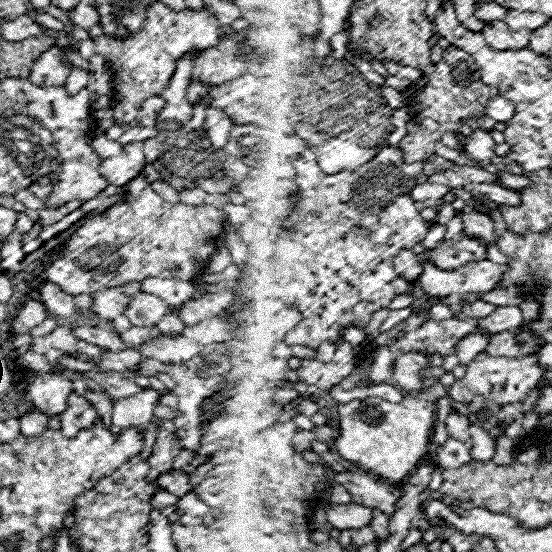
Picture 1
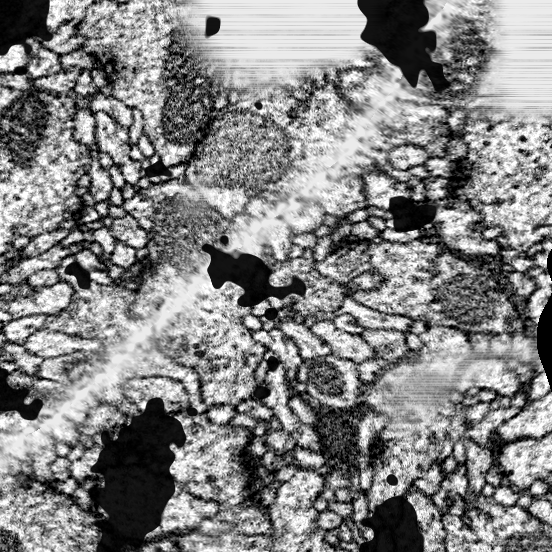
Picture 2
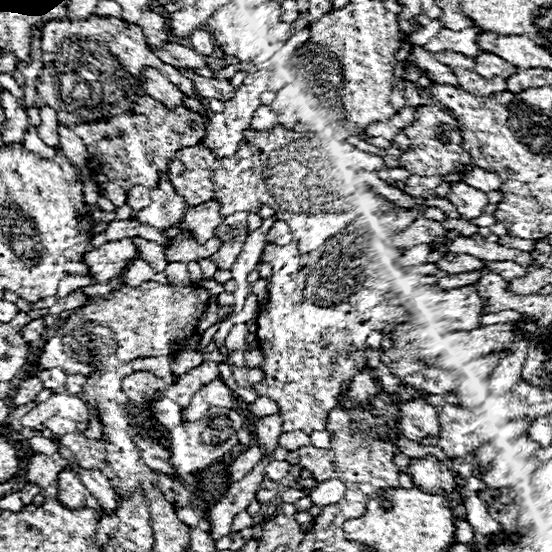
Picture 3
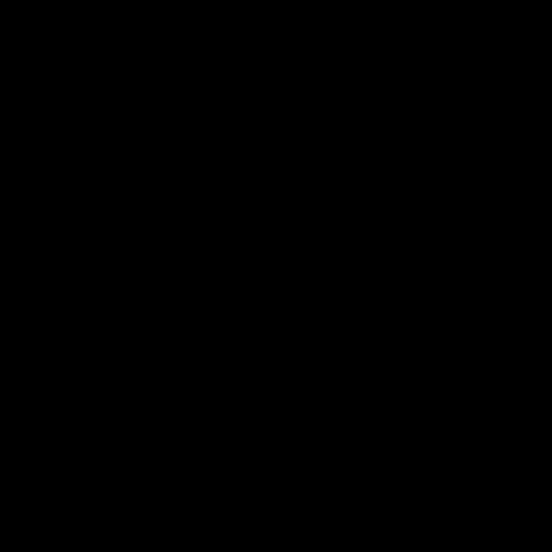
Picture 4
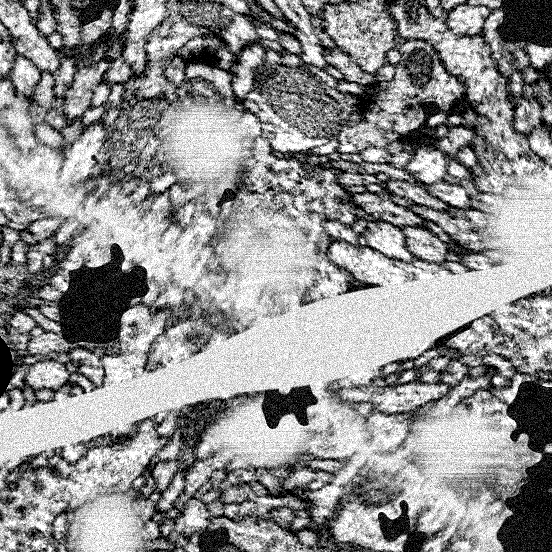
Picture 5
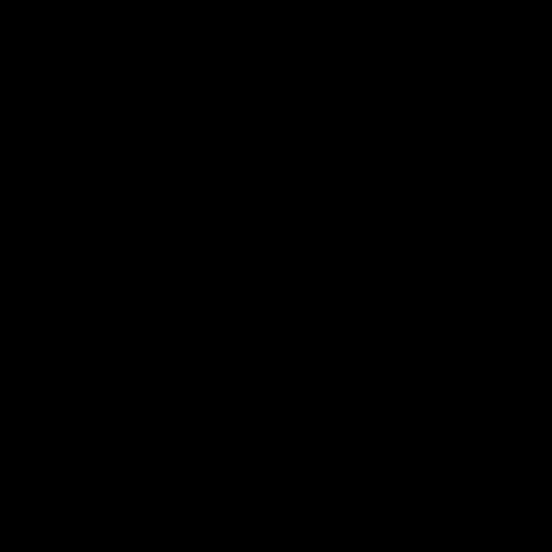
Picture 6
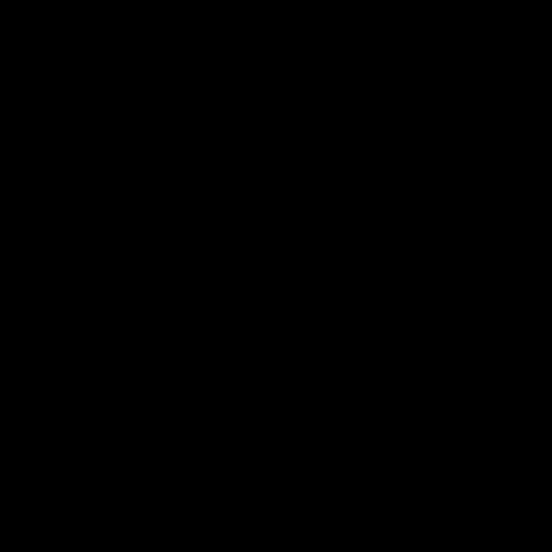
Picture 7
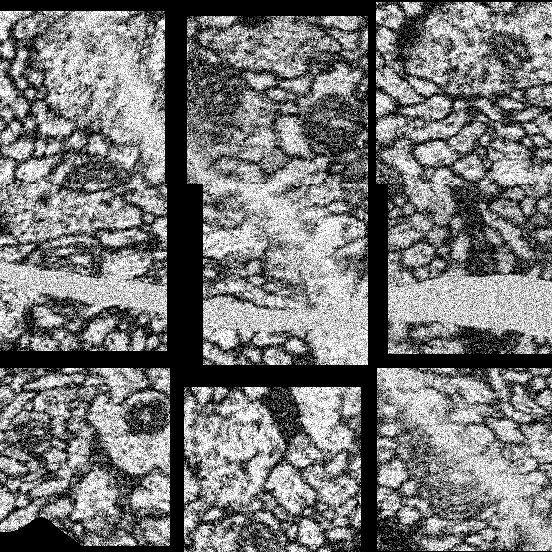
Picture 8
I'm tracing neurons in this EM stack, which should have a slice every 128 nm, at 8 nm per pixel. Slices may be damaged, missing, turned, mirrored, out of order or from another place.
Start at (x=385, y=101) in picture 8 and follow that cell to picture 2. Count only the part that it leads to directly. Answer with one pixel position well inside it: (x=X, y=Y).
(x=338, y=198)

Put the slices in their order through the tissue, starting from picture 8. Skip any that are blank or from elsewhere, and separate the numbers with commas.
8, 5, 1, 3, 2

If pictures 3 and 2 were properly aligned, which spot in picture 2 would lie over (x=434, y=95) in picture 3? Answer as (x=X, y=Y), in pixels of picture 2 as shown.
(x=100, y=94)

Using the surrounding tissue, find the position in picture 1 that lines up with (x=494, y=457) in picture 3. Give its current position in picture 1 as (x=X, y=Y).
(x=480, y=368)

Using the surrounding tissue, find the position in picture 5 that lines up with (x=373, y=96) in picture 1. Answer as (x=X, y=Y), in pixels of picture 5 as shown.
(x=332, y=94)

